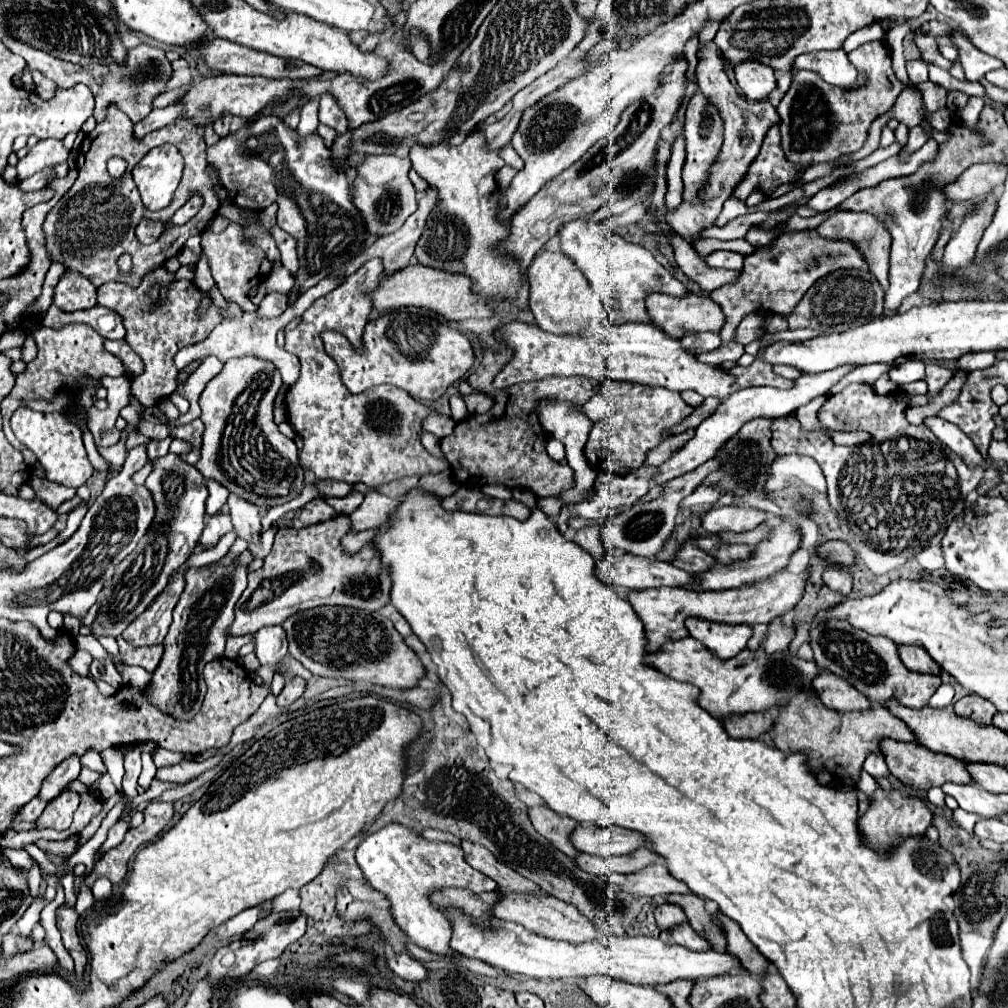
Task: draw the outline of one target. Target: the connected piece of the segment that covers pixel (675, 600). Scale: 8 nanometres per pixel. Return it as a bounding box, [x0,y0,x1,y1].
[628,572,806,654]

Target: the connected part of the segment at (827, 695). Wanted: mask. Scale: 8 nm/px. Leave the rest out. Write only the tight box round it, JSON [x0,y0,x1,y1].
[812,672,870,712]

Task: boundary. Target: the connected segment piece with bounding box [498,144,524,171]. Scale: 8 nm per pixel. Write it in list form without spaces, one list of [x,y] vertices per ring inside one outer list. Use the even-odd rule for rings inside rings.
[[[508,144],[504,148],[500,149],[498,154],[506,164],[516,168],[516,170],[519,171],[524,167],[523,160],[518,156],[511,144]]]

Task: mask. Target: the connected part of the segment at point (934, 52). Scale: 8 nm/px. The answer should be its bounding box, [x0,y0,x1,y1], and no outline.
[916,34,952,70]

